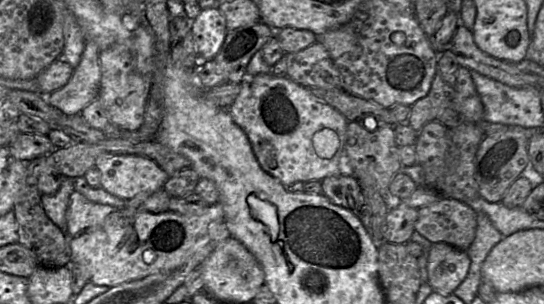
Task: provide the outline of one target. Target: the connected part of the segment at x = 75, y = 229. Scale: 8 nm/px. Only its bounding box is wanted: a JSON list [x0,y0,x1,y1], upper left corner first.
[65,191,224,288]

